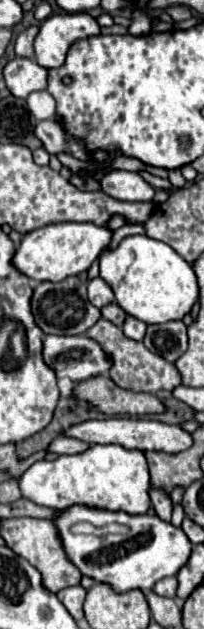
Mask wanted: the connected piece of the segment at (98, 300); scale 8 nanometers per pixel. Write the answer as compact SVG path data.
M96 277L96 279L92 279L88 283L88 299L90 299L90 303L94 307L102 309L102 307L114 303L114 293L112 293L112 289L100 277Z

